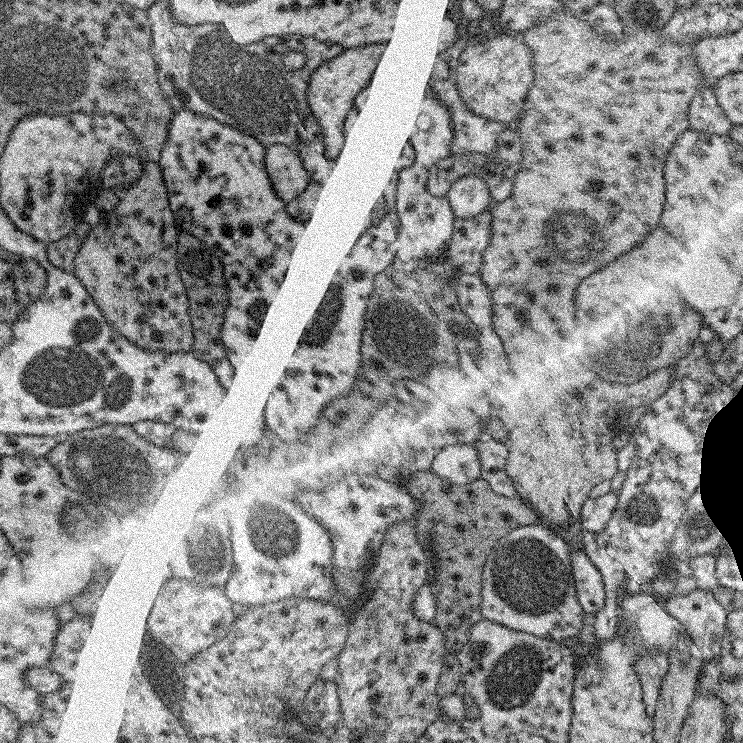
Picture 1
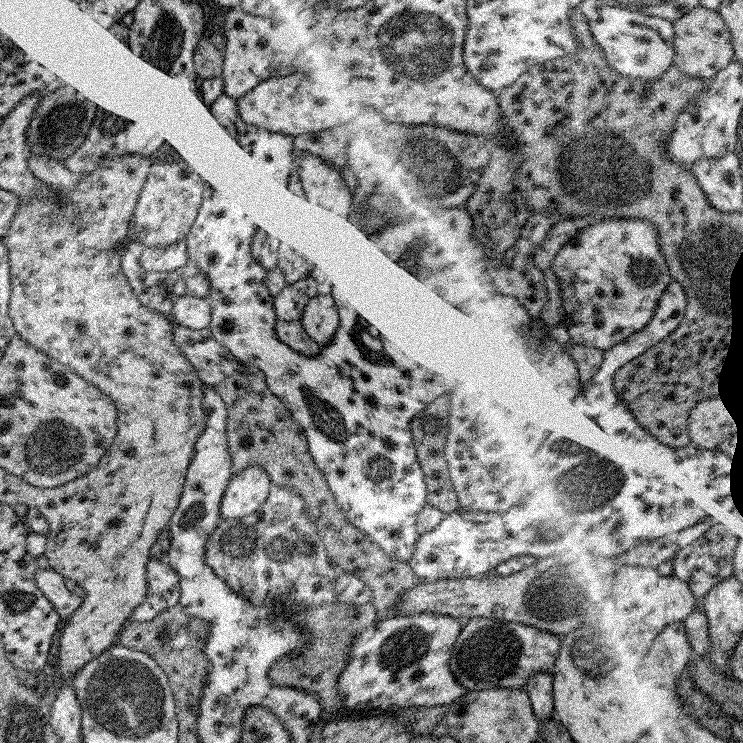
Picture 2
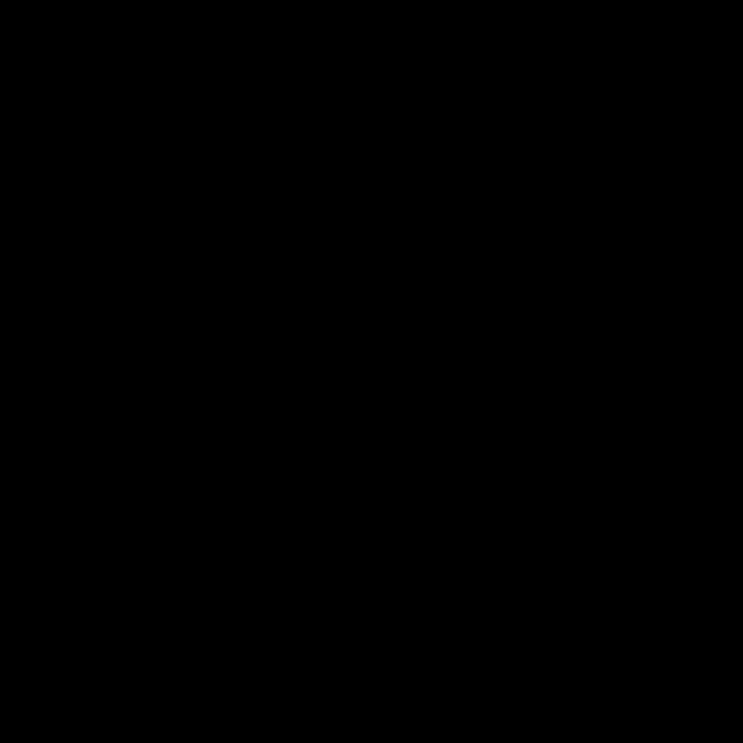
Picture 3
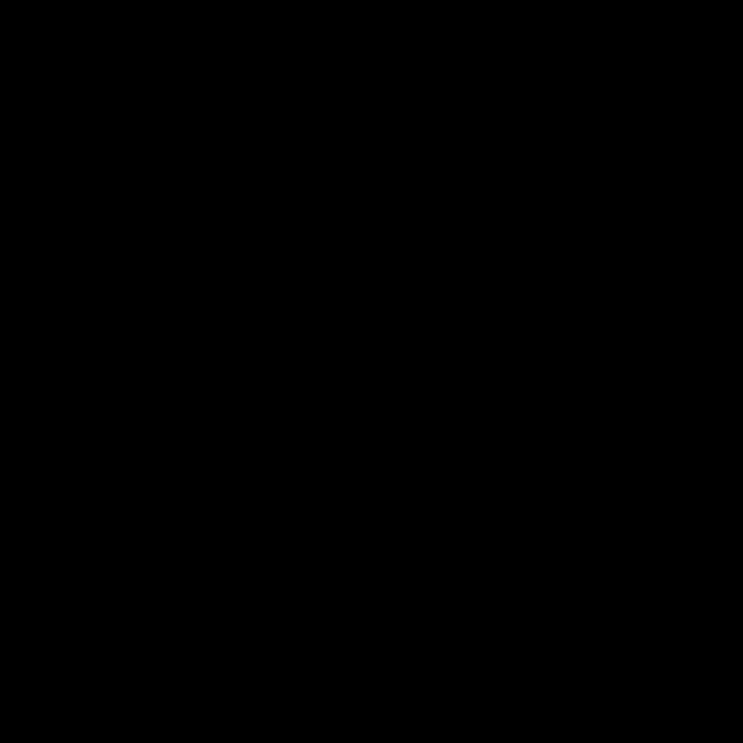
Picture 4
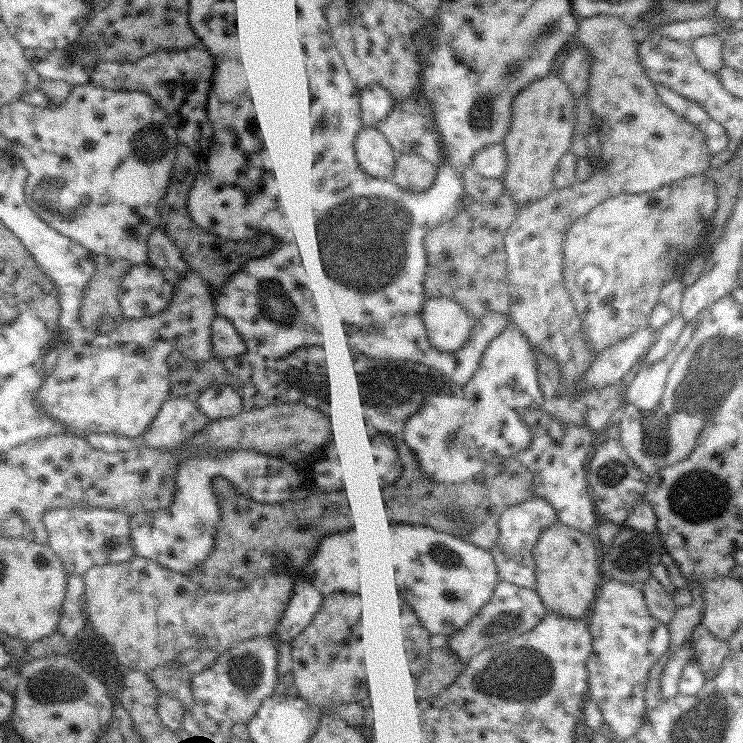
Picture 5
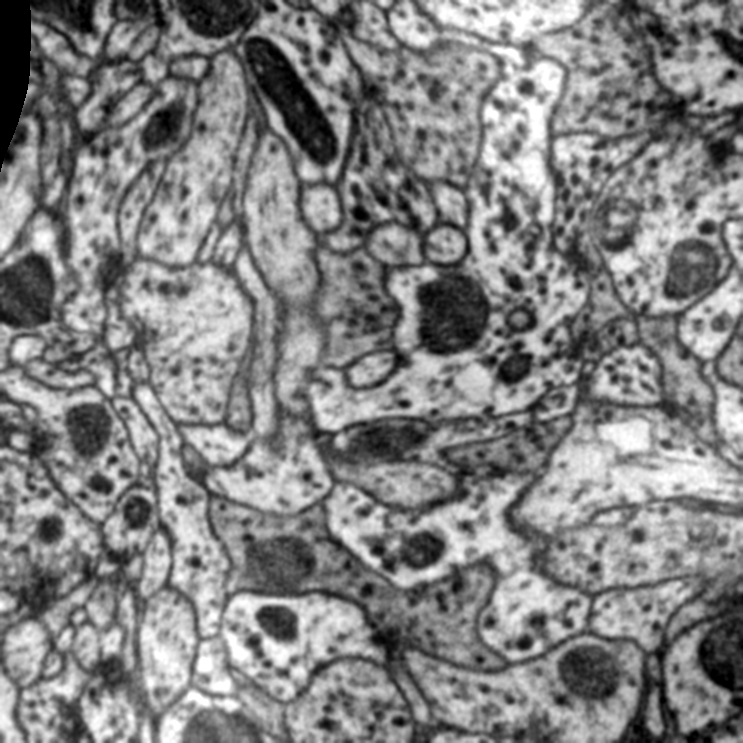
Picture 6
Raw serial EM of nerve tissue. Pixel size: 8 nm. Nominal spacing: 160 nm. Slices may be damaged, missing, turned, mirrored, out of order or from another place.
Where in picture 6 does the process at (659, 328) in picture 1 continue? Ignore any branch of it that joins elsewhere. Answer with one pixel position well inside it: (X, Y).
(194, 329)

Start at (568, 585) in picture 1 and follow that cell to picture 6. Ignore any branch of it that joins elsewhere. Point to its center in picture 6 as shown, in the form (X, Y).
(201, 563)

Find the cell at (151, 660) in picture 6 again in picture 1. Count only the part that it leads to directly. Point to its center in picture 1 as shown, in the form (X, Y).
(610, 105)

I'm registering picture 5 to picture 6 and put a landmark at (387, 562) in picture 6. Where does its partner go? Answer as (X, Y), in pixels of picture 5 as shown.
(312, 492)

